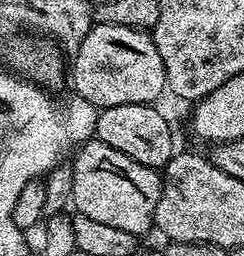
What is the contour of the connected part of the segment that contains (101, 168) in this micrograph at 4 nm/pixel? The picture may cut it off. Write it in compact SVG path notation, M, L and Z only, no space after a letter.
M96 138L84 141L76 152L77 157L71 160L74 174L72 207L77 207L80 215L95 218L95 222L127 230L138 238L144 237L144 232L149 227L152 229L157 219L162 173L135 162L135 158L127 158L127 154L119 154L119 150Z

